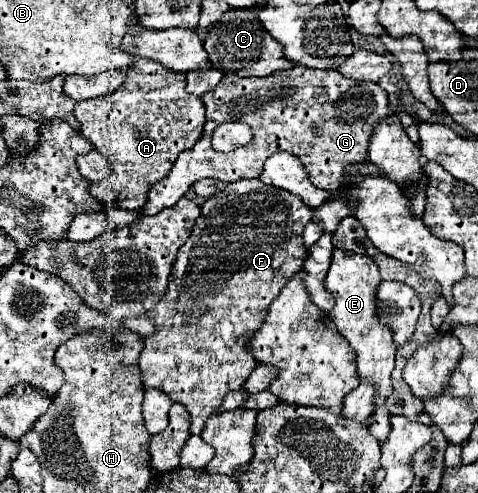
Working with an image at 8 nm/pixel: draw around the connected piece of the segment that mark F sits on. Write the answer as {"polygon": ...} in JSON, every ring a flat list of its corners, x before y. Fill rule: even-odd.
{"polygon":[[258,178,228,184,200,208,198,222,176,256,164,298,156,304,152,314,146,314,152,318,156,332,144,338,144,350,140,352,144,386,158,388,174,402,184,404,192,416,192,434,204,430,206,420,218,412,224,396,240,390,246,376,254,370,256,360,246,352,246,342,262,326,266,310,282,286,302,270,308,254,302,232,310,220,312,210,298,196,266,186]]}

